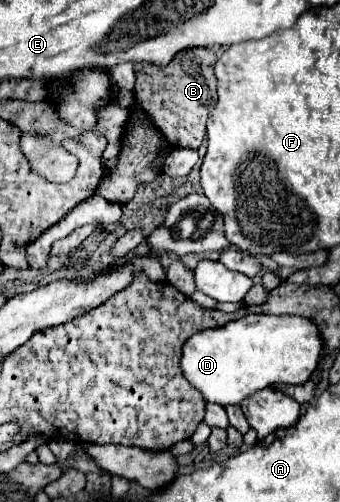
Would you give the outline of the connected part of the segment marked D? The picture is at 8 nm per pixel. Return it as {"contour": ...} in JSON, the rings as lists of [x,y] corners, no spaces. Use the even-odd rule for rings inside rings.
{"contour":[[[247,315],[217,329],[205,329],[183,345],[181,369],[209,403],[239,405],[245,397],[277,385],[303,385],[323,353],[319,327],[299,315]]]}

